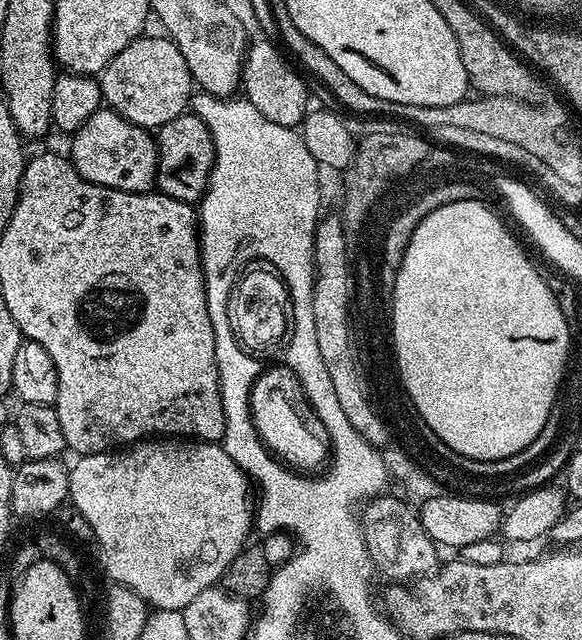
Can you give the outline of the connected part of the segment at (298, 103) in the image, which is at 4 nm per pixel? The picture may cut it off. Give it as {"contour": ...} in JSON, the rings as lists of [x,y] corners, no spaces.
{"contour":[[[255,41],[248,45],[247,55],[243,57],[241,90],[247,101],[257,108],[257,112],[265,116],[265,120],[273,120],[273,124],[295,128],[309,113],[307,86],[299,79],[298,69],[295,71],[287,67],[287,62],[283,59],[284,51],[276,46],[271,42]]]}

